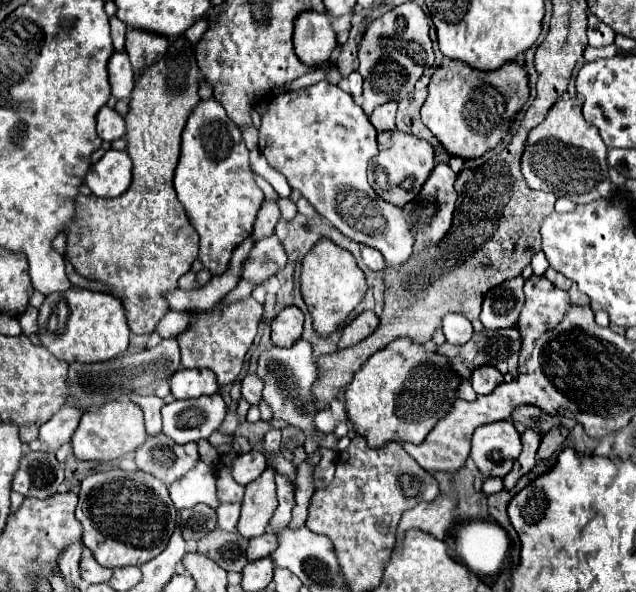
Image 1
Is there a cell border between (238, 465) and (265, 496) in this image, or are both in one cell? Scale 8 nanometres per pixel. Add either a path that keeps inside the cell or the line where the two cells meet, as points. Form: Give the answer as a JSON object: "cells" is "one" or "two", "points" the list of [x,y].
{"cells":"two","points":[[245,487],[250,482],[256,481],[256,478],[259,478],[260,474],[263,474],[264,470],[267,469],[268,464]]}

